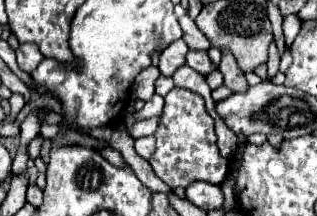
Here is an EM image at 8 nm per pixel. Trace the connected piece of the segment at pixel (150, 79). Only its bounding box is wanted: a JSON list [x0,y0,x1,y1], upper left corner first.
[130,66,160,100]

